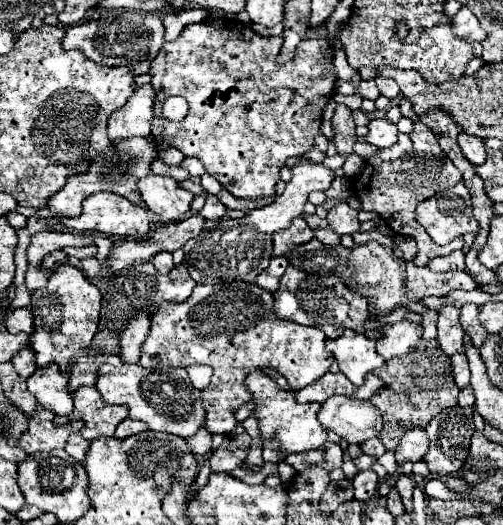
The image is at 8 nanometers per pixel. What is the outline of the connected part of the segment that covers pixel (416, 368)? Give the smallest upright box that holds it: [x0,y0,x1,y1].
[371,348,459,450]

